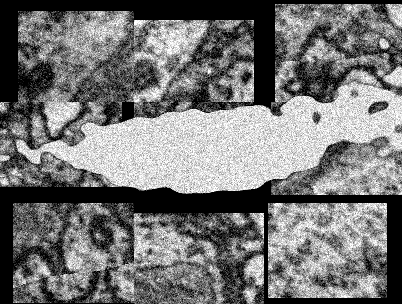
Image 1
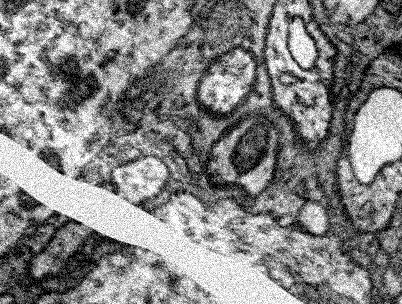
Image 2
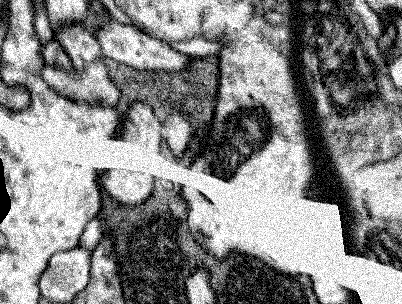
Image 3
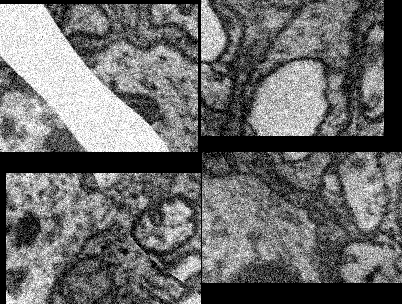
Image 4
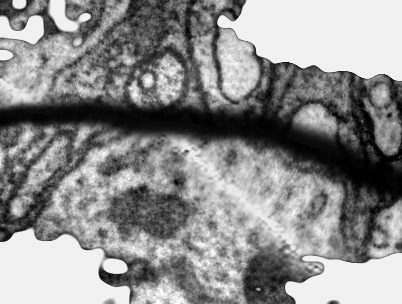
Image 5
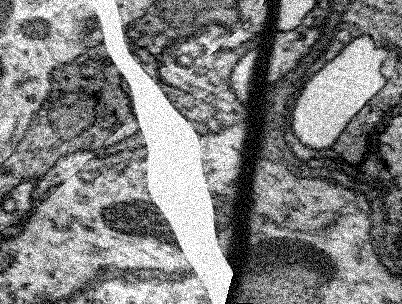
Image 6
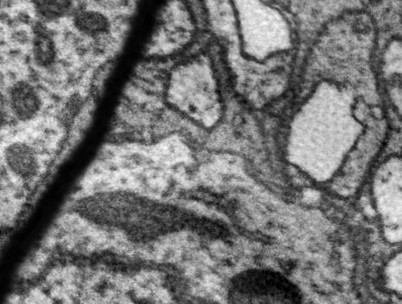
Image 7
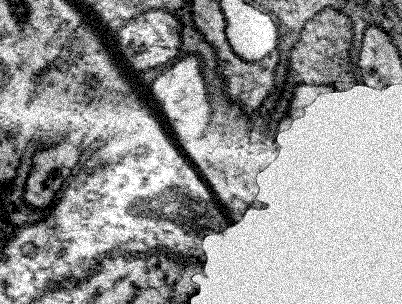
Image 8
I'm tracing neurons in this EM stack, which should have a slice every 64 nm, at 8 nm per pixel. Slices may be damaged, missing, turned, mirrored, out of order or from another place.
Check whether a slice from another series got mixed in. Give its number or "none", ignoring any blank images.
3

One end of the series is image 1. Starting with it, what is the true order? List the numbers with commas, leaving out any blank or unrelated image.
1, 2, 4, 5, 6, 7, 8

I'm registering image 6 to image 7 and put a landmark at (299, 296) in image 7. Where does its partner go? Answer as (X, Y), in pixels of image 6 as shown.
(326, 265)

